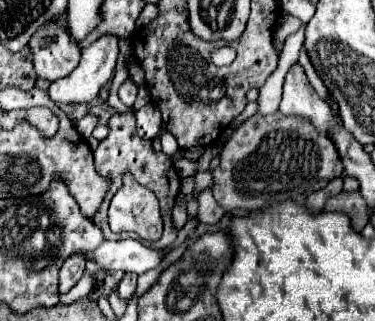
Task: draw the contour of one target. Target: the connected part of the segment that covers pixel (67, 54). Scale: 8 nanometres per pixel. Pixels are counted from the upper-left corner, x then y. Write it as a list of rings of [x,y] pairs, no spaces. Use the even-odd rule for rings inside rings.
[[[47,22],[39,26],[29,40],[29,50],[33,54],[37,78],[49,82],[73,72],[81,56],[81,48],[71,42],[69,30],[61,22]]]

